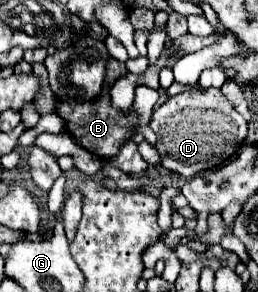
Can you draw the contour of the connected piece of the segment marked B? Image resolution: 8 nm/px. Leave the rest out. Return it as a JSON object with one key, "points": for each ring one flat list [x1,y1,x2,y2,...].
{"points":[[111,60,107,64,107,82,105,82,103,94,99,94,99,98,95,98,91,102,81,102,79,106,69,106,67,102,59,102,55,98,55,112,63,118,65,128,73,136,75,144,85,148,87,152,91,152,93,156,97,156,101,160,109,160,109,158,117,156,121,146,125,146,131,140,131,136,135,134,135,128,137,128,137,118,133,114,133,106,129,110,117,110,111,106,111,98,109,98,111,86,125,74,127,74,125,64,119,60]]}

